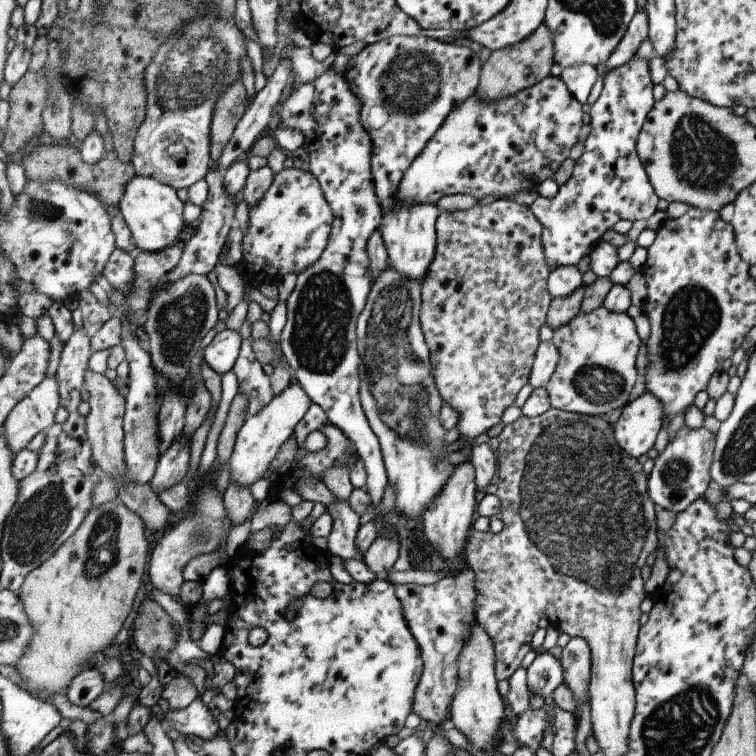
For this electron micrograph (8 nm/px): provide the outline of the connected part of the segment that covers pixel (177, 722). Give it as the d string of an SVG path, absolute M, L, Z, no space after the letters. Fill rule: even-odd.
M201 699L194 700L186 709L171 709L163 722L170 724L180 734L191 736L194 734L202 740L215 738L222 728L222 722L215 720L216 713L212 705L204 704Z

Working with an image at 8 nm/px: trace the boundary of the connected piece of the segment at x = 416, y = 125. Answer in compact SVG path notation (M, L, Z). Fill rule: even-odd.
M397 35L367 46L349 60L345 69L354 95L363 101L361 120L374 140L372 169L376 180L376 191L380 202L387 202L399 190L404 174L412 162L428 146L430 140L440 130L448 116L459 103L477 92L484 63L479 54L467 46L432 40L425 36Z

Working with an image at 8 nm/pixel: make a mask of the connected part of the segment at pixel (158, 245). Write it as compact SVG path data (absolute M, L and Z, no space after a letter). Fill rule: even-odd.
M136 174L125 187L118 210L132 230L139 250L157 252L176 244L181 230L187 223L184 206L175 187L162 183L156 178Z

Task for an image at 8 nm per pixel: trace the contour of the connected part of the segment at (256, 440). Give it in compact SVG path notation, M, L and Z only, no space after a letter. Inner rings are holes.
M297 381L295 384L291 383L289 388L275 397L256 415L248 416L237 432L234 449L229 458L229 485L233 481L240 485L255 484L269 470L279 448L285 444L285 440L295 435L297 425L304 420L312 404L312 398L306 388Z

